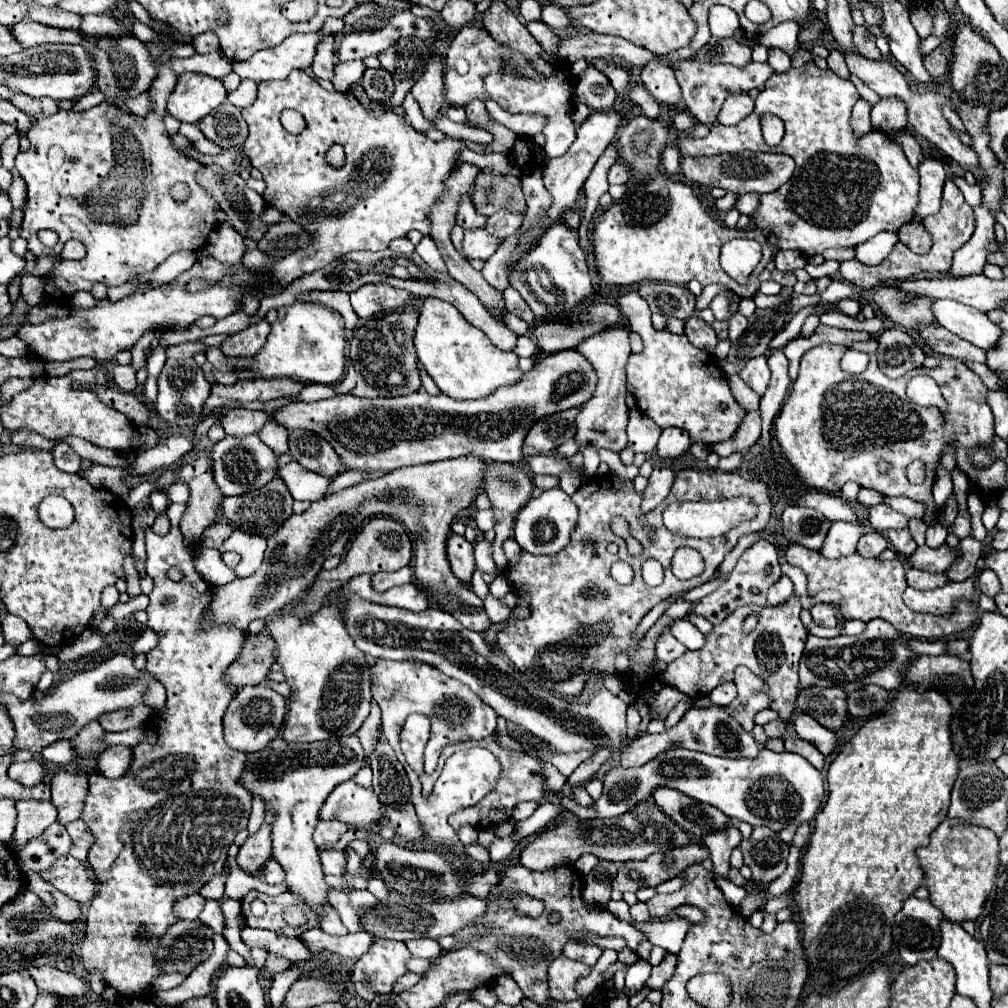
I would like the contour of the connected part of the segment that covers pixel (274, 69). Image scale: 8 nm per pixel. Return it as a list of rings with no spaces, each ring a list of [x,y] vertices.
[[[329,17],[325,21],[325,25],[315,31],[315,33],[295,33],[291,37],[287,37],[281,45],[277,45],[275,49],[267,49],[267,51],[259,51],[255,53],[251,59],[243,61],[243,63],[233,63],[233,71],[241,77],[241,79],[251,79],[251,81],[271,81],[271,79],[285,79],[291,71],[299,69],[299,71],[309,71],[311,65],[313,65],[313,59],[315,59],[315,51],[317,51],[317,45],[323,41],[323,37],[329,37],[329,35],[337,35],[341,33],[345,27],[343,19],[335,19],[335,17]]]

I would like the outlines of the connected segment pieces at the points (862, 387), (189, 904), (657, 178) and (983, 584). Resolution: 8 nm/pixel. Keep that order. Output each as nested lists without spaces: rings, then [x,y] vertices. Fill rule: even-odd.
[[[877,341],[853,343],[853,349],[869,355],[867,371],[857,377],[847,375],[839,367],[839,359],[845,353],[843,345],[821,343],[807,351],[801,359],[799,377],[773,423],[775,439],[781,445],[781,457],[787,467],[793,469],[797,489],[809,487],[837,495],[847,481],[855,481],[861,487],[875,489],[885,497],[903,495],[923,501],[927,505],[927,515],[933,517],[939,511],[931,497],[935,465],[945,445],[953,443],[957,449],[957,467],[977,483],[981,497],[989,499],[991,495],[997,495],[997,489],[1003,487],[1006,479],[1005,462],[995,459],[989,467],[977,467],[969,459],[971,449],[977,445],[991,445],[995,437],[991,409],[985,403],[987,387],[981,379],[953,357],[943,357],[937,369],[919,367],[905,377],[889,379],[877,367]],[[915,375],[929,375],[937,381],[945,401],[949,403],[949,413],[945,419],[937,407],[921,407],[907,397],[907,381]],[[917,459],[925,463],[925,481],[913,485],[909,483],[905,471],[909,463]],[[879,461],[889,465],[887,473],[879,471]]]
[[[199,893],[187,895],[187,897],[183,897],[183,899],[179,899],[175,903],[175,915],[179,919],[189,919],[189,921],[197,919],[199,913],[201,913],[201,909],[203,909],[203,905],[205,905],[205,899]]]
[[[645,115],[633,117],[627,125],[621,127],[617,149],[623,165],[631,169],[635,179],[641,179],[633,191],[627,193],[625,199],[617,201],[601,213],[593,223],[593,247],[595,247],[595,265],[599,269],[601,281],[605,285],[631,285],[645,279],[667,281],[675,285],[687,285],[691,279],[697,279],[701,285],[723,283],[739,297],[753,297],[759,291],[759,275],[773,255],[771,245],[767,243],[767,229],[727,229],[717,223],[701,203],[701,197],[693,191],[693,187],[673,181],[661,173],[661,153],[671,139],[671,121],[667,119],[649,119]],[[639,129],[649,129],[655,139],[645,157],[637,157],[631,151],[631,135]],[[731,237],[751,237],[759,241],[762,247],[762,258],[750,275],[746,285],[733,281],[719,265],[719,249]]]
[[[983,569],[979,573],[979,589],[989,595],[989,597],[995,597],[999,591],[1001,591],[1001,583],[999,583],[999,577],[995,571],[991,569]]]

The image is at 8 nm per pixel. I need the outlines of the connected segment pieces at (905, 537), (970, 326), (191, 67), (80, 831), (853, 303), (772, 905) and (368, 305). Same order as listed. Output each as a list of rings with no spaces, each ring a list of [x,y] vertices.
[[[901,529],[901,531],[889,531],[889,541],[893,543],[895,551],[901,555],[911,555],[917,549],[917,543],[913,541],[909,529]]]
[[[941,299],[933,301],[931,311],[941,327],[981,349],[991,349],[1001,335],[1001,329],[975,307],[951,299]]]
[[[223,53],[193,55],[189,59],[171,59],[169,65],[177,75],[193,71],[193,73],[211,75],[215,79],[223,79],[227,73],[231,73],[231,61]]]
[[[81,819],[69,823],[69,825],[67,825],[67,831],[69,831],[71,839],[73,839],[71,855],[73,855],[75,859],[79,859],[79,861],[85,863],[87,861],[87,851],[89,851],[89,847],[93,845],[95,837],[91,837],[91,831],[85,827],[85,823],[83,823]]]
[[[849,298],[839,301],[837,307],[842,313],[855,318],[862,310],[862,306],[858,301]]]
[[[783,895],[783,897],[771,897],[771,899],[767,899],[765,911],[767,911],[767,913],[777,913],[779,909],[789,907],[789,905],[791,905],[791,897],[789,897],[789,895]]]
[[[363,285],[351,293],[351,305],[361,319],[371,319],[387,311],[403,311],[411,301],[411,293],[391,285]]]

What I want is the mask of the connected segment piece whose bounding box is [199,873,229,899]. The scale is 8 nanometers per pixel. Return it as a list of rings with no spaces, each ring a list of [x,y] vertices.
[[[219,873],[219,875],[215,875],[207,885],[201,887],[199,893],[201,893],[205,899],[221,899],[221,897],[223,897],[223,887],[225,887],[227,875],[229,875],[229,873]]]

